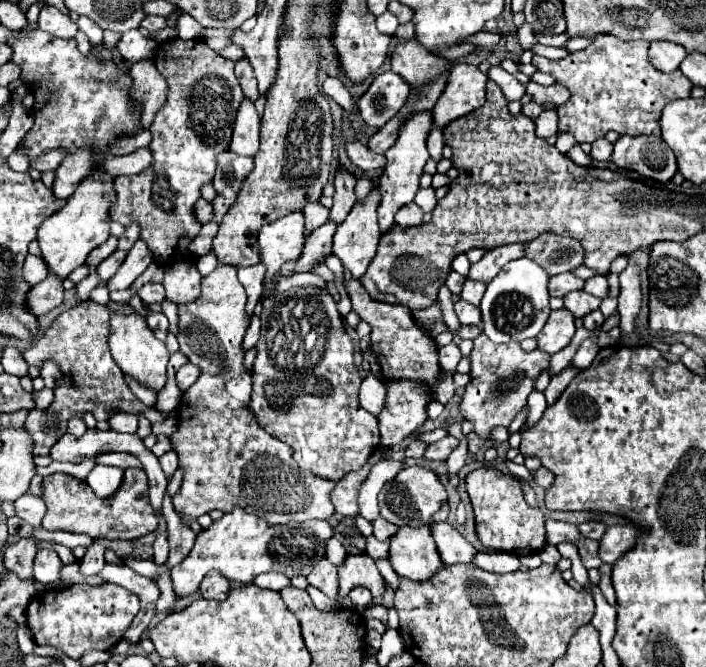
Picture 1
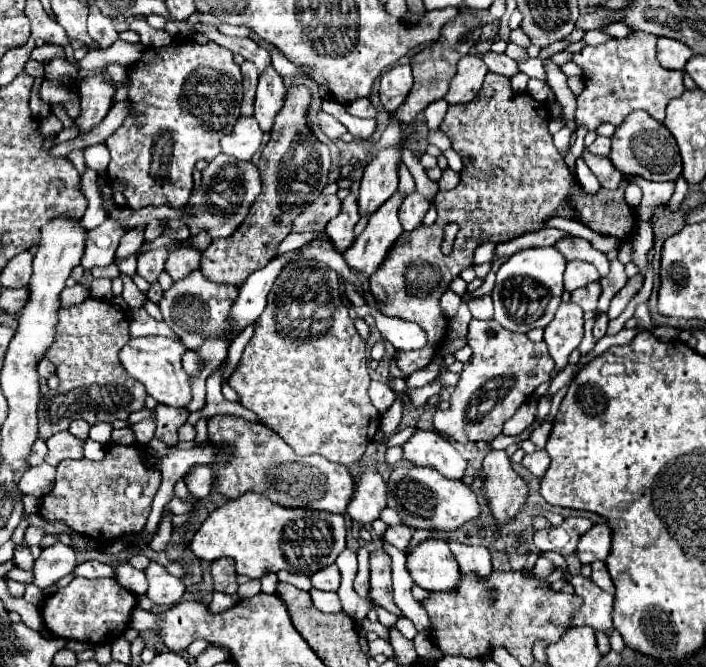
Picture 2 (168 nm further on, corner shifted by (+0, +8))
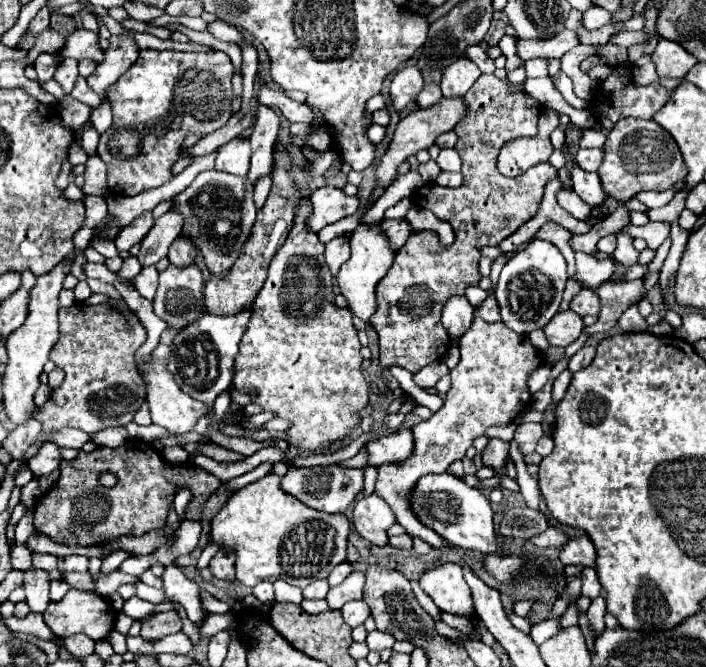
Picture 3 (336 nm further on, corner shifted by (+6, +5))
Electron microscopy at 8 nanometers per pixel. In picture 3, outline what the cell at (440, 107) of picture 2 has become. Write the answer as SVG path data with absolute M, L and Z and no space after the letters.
M429 84L429 86L425 86L425 88L419 92L419 96L417 96L417 106L419 106L419 108L429 108L429 106L435 106L441 98L443 98L443 94L441 94L439 86Z

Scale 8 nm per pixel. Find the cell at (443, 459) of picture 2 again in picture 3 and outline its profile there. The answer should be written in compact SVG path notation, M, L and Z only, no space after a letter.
M399 430L389 436L379 436L365 444L369 452L369 464L381 466L381 464L399 464L405 462L415 448L413 432L411 430Z

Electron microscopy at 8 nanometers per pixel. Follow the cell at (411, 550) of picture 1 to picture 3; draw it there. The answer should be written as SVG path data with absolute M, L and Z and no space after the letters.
M443 562L431 570L425 570L419 578L419 584L441 610L451 614L475 612L471 592L463 580L459 564Z

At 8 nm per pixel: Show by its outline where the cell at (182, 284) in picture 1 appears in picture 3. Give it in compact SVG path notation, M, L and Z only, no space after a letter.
M179 236L175 240L175 244L171 244L169 248L169 262L177 268L185 268L185 266L191 266L193 260L195 260L195 254L197 254L197 248L195 244L191 244L191 240Z

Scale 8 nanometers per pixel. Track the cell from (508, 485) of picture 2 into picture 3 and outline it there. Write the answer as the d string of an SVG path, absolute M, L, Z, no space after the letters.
M491 438L483 450L483 464L493 470L503 470L507 458L509 458L509 444L499 438Z

